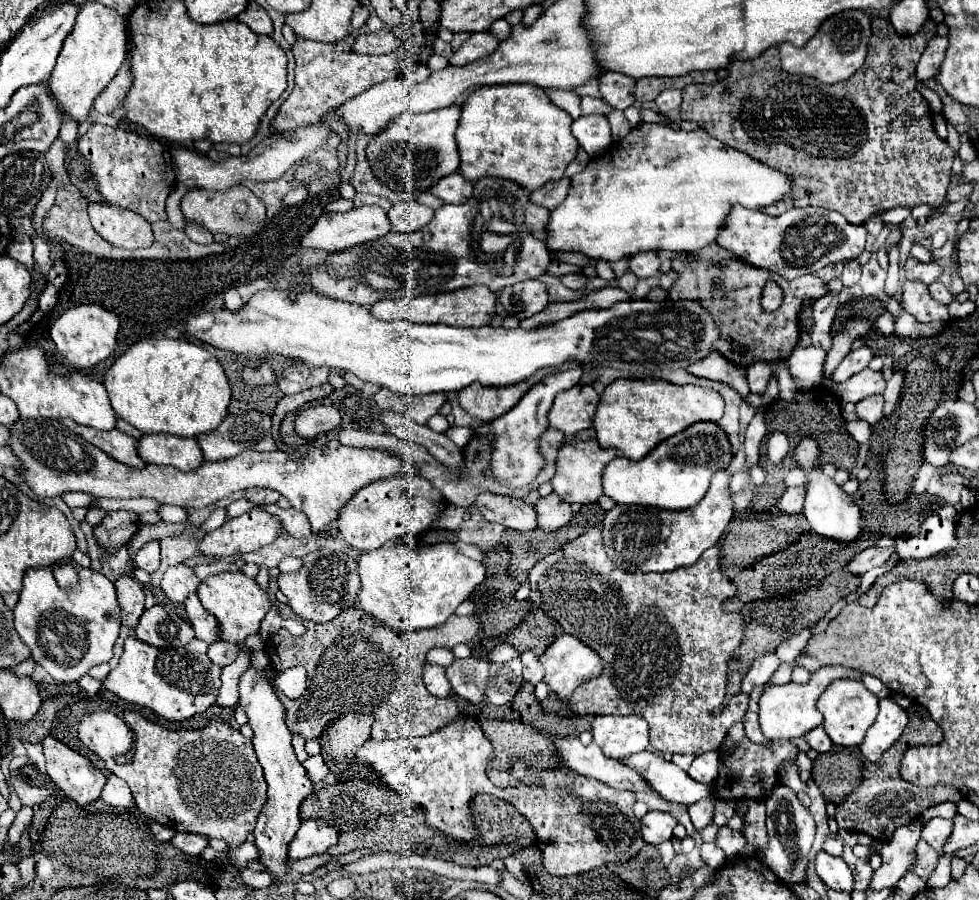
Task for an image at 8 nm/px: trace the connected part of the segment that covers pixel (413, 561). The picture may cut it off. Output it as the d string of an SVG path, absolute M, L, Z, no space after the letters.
M450 542L419 545L419 548L391 545L391 547L365 551L359 557L357 573L361 577L361 589L357 591L355 607L365 611L367 615L375 617L377 621L381 621L389 629L407 631L407 629L431 629L431 627L445 623L449 619L449 615L453 615L455 609L485 579L485 565L461 555L456 546Z

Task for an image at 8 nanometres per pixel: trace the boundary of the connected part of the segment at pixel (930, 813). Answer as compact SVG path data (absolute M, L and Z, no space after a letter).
M939 803L933 807L927 807L925 811L919 813L919 821L927 823L933 817L945 817L945 819L953 819L953 815L957 813L957 805L955 803Z

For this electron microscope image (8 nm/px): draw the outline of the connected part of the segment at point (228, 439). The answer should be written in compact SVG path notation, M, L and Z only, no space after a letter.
M261 411L227 415L217 429L213 429L211 433L205 433L205 435L197 435L195 441L199 443L205 461L231 459L233 455L239 455L241 451L247 451L247 449L251 449L251 451L275 451L277 449L273 433L271 433L271 417Z

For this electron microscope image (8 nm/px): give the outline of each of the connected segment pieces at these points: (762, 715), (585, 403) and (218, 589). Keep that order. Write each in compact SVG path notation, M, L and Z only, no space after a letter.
M821 667L819 671L813 673L811 681L805 685L799 683L785 683L785 685L771 685L765 689L765 693L759 699L759 725L763 735L773 741L773 739L797 739L801 737L805 731L819 727L823 723L823 715L817 711L815 703L819 699L819 695L825 691L825 687L833 681L833 679L855 679L861 681L863 673L855 671L855 669L847 669L847 667Z
M575 385L569 391L563 391L555 397L549 411L549 427L563 433L563 437L573 437L583 429L591 427L599 395L591 385Z
M241 571L217 573L213 577L207 577L205 581L201 581L197 595L201 603L207 607L207 611L215 615L217 621L221 623L221 641L229 641L229 643L243 643L249 635L259 633L261 621L265 619L271 607L271 599L267 591L261 589L255 579L247 577Z

